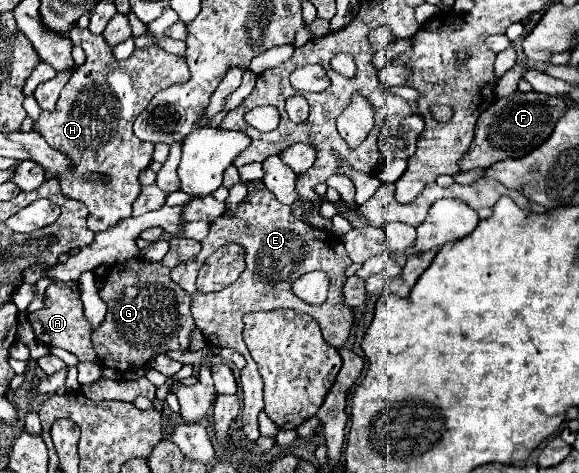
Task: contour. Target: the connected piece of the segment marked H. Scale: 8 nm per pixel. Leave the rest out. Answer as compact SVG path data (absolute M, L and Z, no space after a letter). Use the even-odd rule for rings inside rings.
M73 28L69 38L85 50L87 62L77 68L63 86L55 112L41 112L35 130L51 148L65 152L79 168L77 176L51 176L51 172L47 172L47 178L59 178L63 194L89 208L89 228L103 232L131 216L131 204L141 194L139 174L153 162L155 144L141 142L133 134L135 118L157 92L189 78L189 66L183 56L169 54L161 48L135 50L127 60L117 60L105 38L101 34L93 36L87 28ZM87 172L101 172L109 182L101 186L91 184L85 180Z

